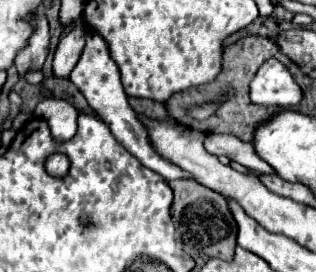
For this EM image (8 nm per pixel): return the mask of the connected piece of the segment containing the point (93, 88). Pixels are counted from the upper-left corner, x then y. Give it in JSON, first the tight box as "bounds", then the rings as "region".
{"bounds":[70,34,192,182],"region":[[[90,34],[86,38],[86,48],[76,64],[76,68],[70,74],[70,80],[76,84],[76,88],[82,92],[82,96],[86,98],[88,106],[100,116],[100,120],[104,124],[108,124],[108,128],[112,130],[114,138],[124,144],[124,148],[128,148],[128,152],[132,152],[146,168],[158,172],[160,176],[164,176],[168,182],[170,180],[178,180],[178,178],[192,178],[188,172],[184,172],[180,166],[172,164],[170,160],[164,160],[150,144],[148,140],[148,130],[144,128],[144,124],[138,120],[136,112],[130,108],[128,104],[128,96],[122,88],[120,82],[120,70],[116,68],[114,60],[110,58],[108,52],[108,44],[98,36],[98,34]]]}

